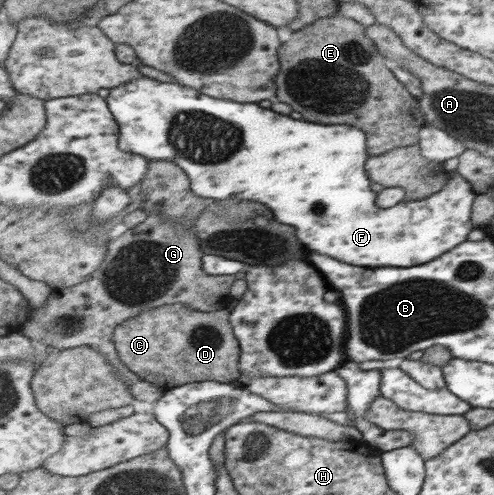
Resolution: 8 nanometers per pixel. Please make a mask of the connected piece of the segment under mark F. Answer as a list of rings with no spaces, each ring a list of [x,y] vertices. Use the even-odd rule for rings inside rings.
[[[143,76],[141,79],[133,79],[133,81],[125,83],[121,87],[113,88],[110,90],[106,100],[110,106],[110,110],[113,112],[114,118],[119,122],[119,147],[123,151],[137,153],[137,155],[143,155],[143,157],[147,157],[148,160],[153,159],[153,161],[175,161],[190,176],[191,189],[200,197],[219,199],[219,201],[249,199],[249,201],[261,201],[261,203],[265,203],[267,207],[273,209],[273,213],[275,213],[275,217],[279,219],[279,222],[297,227],[296,232],[303,239],[303,244],[307,243],[309,245],[311,251],[317,251],[321,255],[329,255],[333,259],[343,259],[343,263],[351,263],[351,265],[357,265],[357,267],[414,267],[415,265],[421,265],[421,263],[427,263],[427,261],[439,257],[441,253],[452,249],[453,245],[465,241],[467,233],[471,231],[469,217],[473,210],[476,194],[471,183],[455,172],[447,178],[447,182],[443,184],[443,188],[426,198],[415,201],[402,201],[403,205],[391,207],[391,209],[385,209],[385,211],[377,209],[378,206],[373,205],[375,193],[369,189],[368,175],[365,175],[365,159],[369,156],[368,153],[365,153],[366,135],[363,135],[363,131],[359,131],[359,129],[355,129],[351,125],[317,125],[317,123],[297,121],[293,117],[275,113],[271,109],[263,109],[257,103],[235,103],[235,101],[215,99],[215,97],[199,93],[197,89],[183,87],[179,82],[160,82],[147,76]]]

